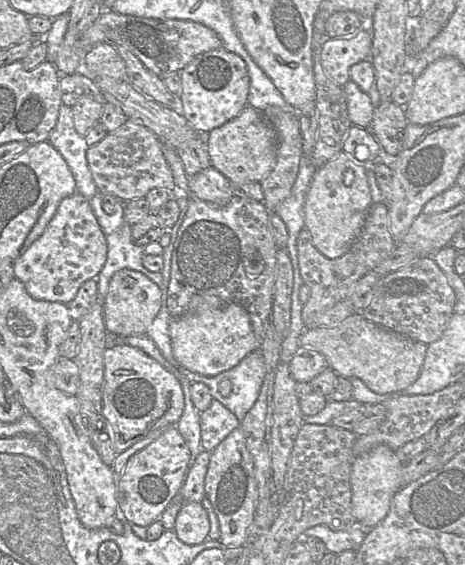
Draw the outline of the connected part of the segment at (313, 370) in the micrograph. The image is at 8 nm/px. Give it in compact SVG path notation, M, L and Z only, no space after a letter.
M299 346L289 362L289 372L296 382L310 381L328 368L327 359L320 352Z

